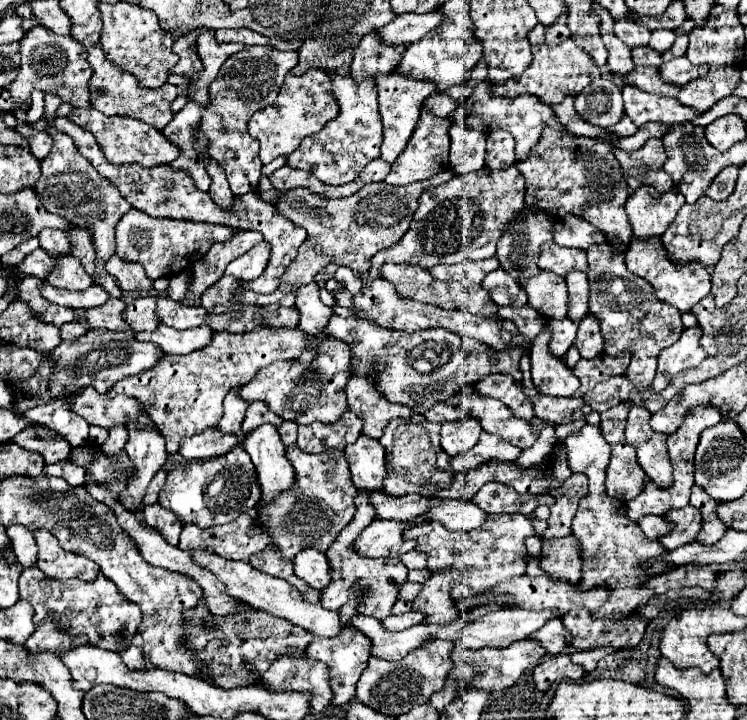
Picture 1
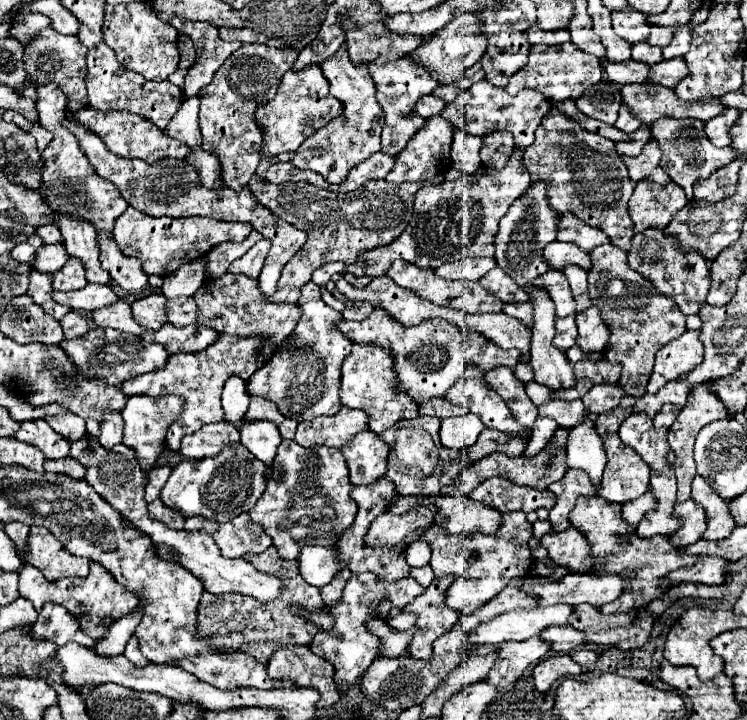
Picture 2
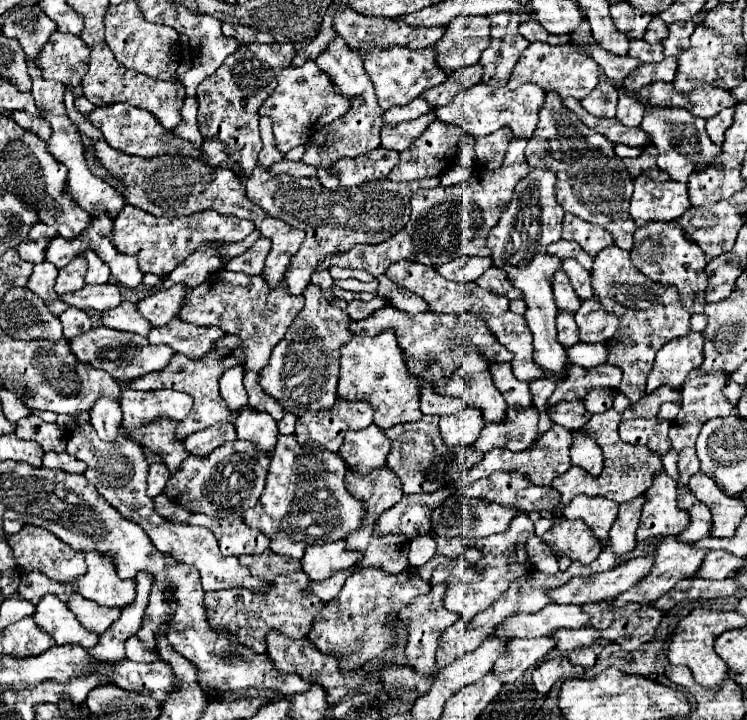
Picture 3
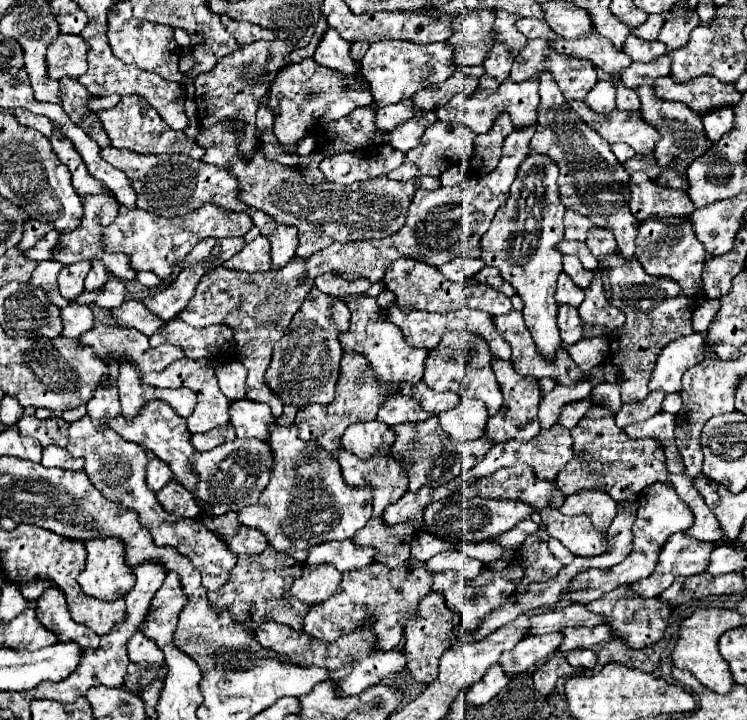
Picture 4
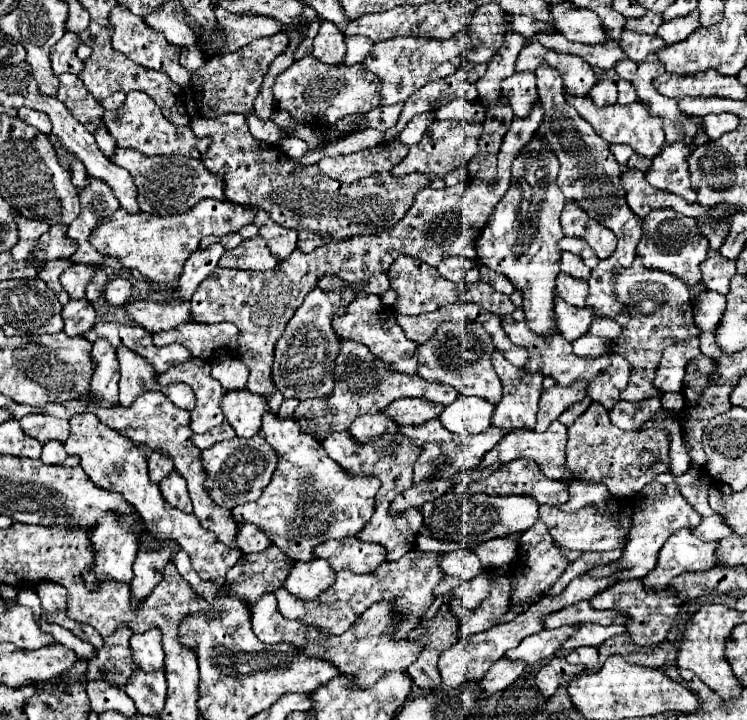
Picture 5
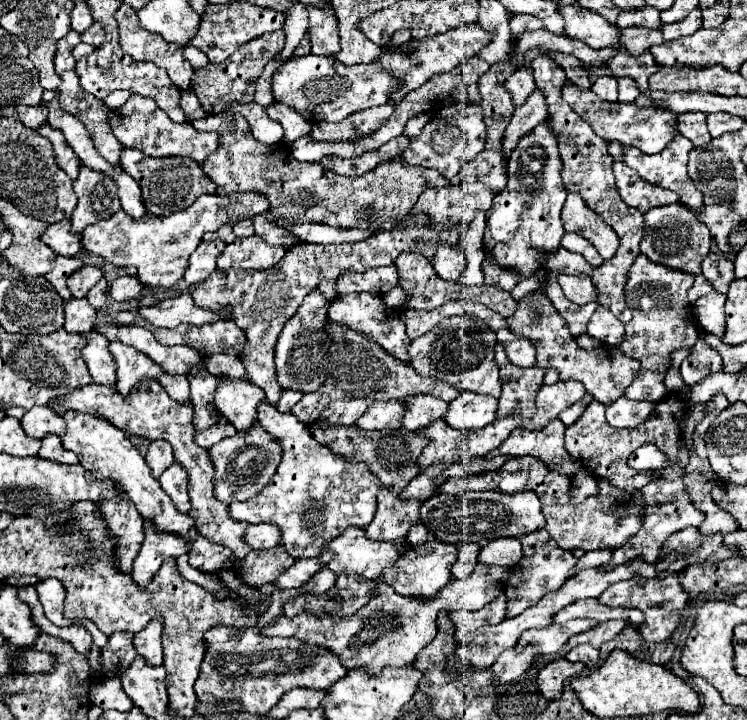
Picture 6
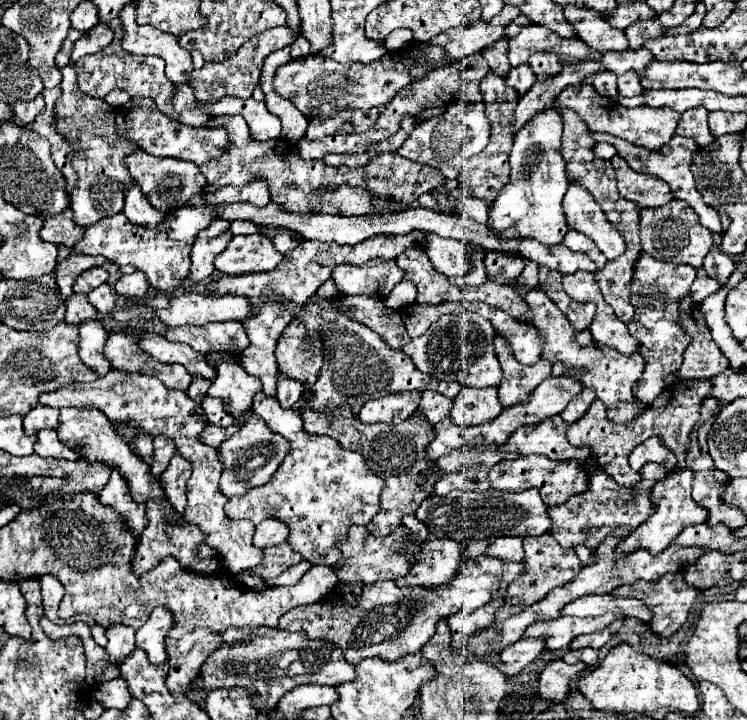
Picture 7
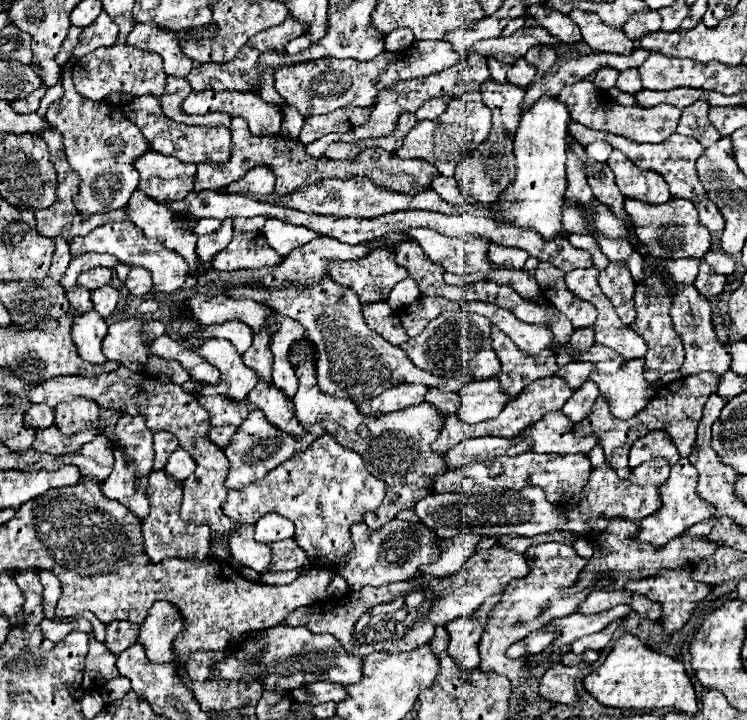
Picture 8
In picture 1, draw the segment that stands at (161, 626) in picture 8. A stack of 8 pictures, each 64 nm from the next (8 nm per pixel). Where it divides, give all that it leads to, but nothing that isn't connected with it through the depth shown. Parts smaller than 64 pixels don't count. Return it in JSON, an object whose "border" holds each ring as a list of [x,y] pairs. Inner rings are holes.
{"border":[[[138,634],[132,638],[130,648],[122,654],[122,662],[128,668],[132,668],[132,670],[138,670],[140,664],[144,664],[144,660],[142,660],[142,646],[140,646],[140,636]]]}

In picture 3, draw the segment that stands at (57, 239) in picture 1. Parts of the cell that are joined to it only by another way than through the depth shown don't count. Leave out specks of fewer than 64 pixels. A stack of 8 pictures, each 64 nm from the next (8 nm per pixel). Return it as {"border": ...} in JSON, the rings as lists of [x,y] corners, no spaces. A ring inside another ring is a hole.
{"border":[[[42,222],[34,224],[30,234],[28,234],[28,238],[32,238],[32,240],[38,240],[38,238],[56,238],[56,236],[58,236],[56,228],[52,228],[48,224],[42,224]]]}

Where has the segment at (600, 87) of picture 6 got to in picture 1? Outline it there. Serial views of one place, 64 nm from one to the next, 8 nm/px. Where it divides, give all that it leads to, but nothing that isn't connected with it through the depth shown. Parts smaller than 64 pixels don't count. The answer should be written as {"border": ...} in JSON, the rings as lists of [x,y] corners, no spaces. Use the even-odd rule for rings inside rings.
{"border":[[[614,86],[608,92],[598,90],[598,92],[588,92],[588,94],[578,94],[576,112],[584,122],[594,124],[598,128],[614,126],[624,114],[622,90]]]}

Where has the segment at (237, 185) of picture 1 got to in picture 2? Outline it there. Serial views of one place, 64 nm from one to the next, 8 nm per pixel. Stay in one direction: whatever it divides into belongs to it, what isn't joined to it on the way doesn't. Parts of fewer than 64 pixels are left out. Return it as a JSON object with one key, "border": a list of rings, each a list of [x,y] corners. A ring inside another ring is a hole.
{"border":[[[244,44],[228,58],[228,64],[216,72],[212,84],[200,90],[200,132],[204,140],[202,148],[218,156],[224,184],[236,192],[248,186],[248,180],[252,180],[260,164],[262,132],[256,128],[254,112],[274,98],[284,72],[294,66],[296,58],[298,52],[292,48],[280,50],[266,44]]]}

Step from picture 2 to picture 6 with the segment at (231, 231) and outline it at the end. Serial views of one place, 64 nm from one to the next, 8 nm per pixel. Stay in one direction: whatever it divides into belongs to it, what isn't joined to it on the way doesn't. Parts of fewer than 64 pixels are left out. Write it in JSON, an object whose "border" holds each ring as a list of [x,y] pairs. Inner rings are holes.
{"border":[[[248,192],[248,196],[200,196],[192,208],[166,218],[146,214],[140,220],[132,220],[124,210],[118,210],[108,220],[96,222],[84,230],[82,248],[90,254],[102,256],[106,262],[112,262],[116,266],[134,266],[144,286],[170,288],[184,276],[188,256],[196,250],[206,232],[216,232],[222,224],[234,226],[236,222],[252,218],[266,210],[268,200],[264,200],[264,196],[256,196],[254,192]]]}

